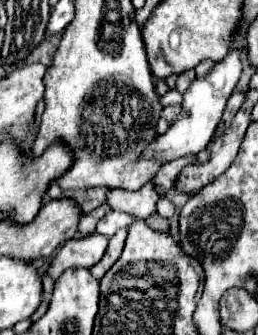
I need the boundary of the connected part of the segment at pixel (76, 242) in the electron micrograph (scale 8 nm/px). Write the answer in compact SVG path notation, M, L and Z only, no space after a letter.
M102 234L72 238L60 248L60 252L48 272L56 280L66 268L78 268L78 266L92 268L104 256L106 246L108 246L108 238Z

